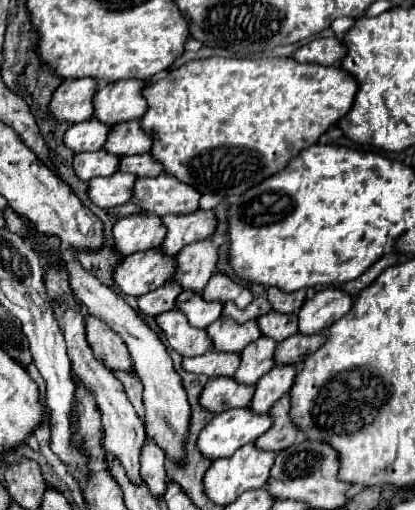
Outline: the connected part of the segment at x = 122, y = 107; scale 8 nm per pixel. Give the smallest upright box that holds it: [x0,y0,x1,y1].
[92,80,146,126]

